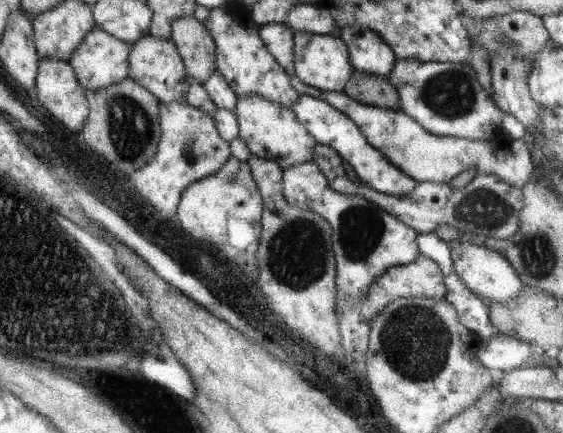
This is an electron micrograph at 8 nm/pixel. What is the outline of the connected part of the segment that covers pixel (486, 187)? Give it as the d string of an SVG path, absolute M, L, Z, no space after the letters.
M317 144L315 146L314 153L314 163L319 167L320 172L323 173L325 177L329 180L329 185L339 193L344 193L345 195L360 195L369 201L378 205L383 211L389 213L415 230L417 233L432 233L440 225L453 225L455 229L458 229L461 234L463 233L474 233L478 236L483 236L489 238L493 237L494 239L507 239L511 237L518 227L518 220L520 219L521 210L524 208L524 195L523 192L504 181L501 181L496 175L476 175L467 186L463 189L451 189L448 186L448 183L433 183L432 181L419 182L417 188L414 189L411 193L408 193L405 196L395 196L389 194L382 194L378 191L375 191L372 187L369 187L367 184L359 185L355 182L349 180L349 176L343 168L342 157L330 147L326 145Z

